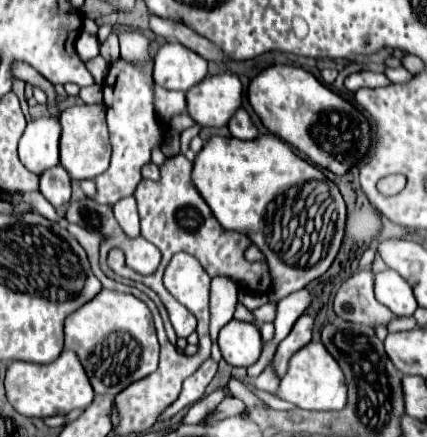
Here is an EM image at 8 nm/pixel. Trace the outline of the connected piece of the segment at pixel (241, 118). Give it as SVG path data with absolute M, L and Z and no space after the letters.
M239 109L235 113L235 119L231 119L231 123L229 123L229 131L237 139L255 139L259 135L257 127L253 125L253 121L249 119L245 109Z

